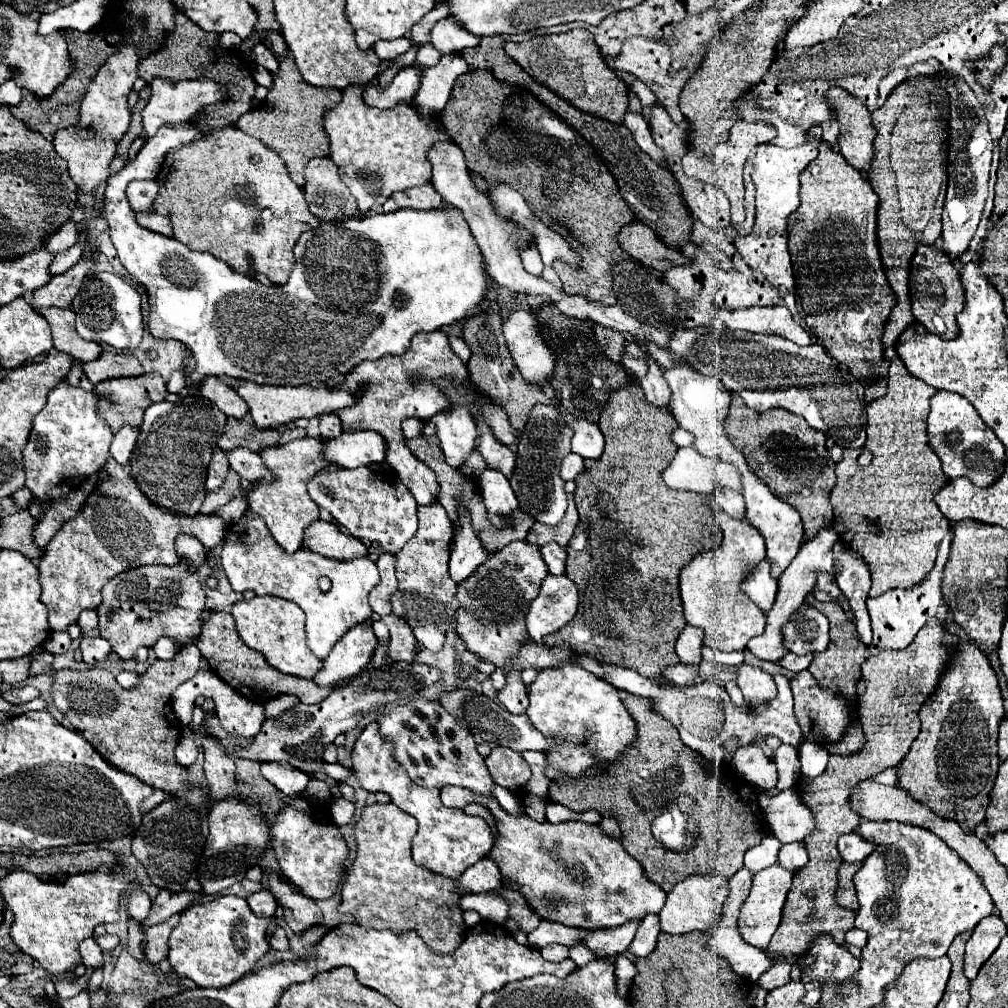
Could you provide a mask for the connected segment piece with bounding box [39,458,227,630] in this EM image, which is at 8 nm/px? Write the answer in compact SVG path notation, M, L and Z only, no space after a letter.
M113 458L107 460L107 466L99 470L99 484L85 506L75 518L63 522L39 562L41 602L49 610L51 630L67 630L69 624L77 622L83 610L97 608L101 604L101 588L115 574L145 564L177 564L179 556L175 552L175 540L179 534L195 536L205 548L215 548L227 534L227 522L217 514L181 518L163 512L149 504L139 492L125 466L117 464Z

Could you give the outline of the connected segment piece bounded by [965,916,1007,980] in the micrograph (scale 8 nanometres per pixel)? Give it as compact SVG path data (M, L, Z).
M987 916L973 930L973 936L969 938L967 950L965 950L965 974L971 980L977 976L983 962L987 962L989 956L997 950L1005 934L1007 934L1007 926L999 916Z

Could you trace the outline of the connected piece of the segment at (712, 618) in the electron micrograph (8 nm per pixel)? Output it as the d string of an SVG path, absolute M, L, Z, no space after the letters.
M727 514L717 516L723 530L723 544L715 550L701 552L681 570L681 600L685 620L705 630L705 644L713 650L745 650L747 642L765 630L765 614L739 590L751 566L765 558L765 542L759 530L747 520L735 520Z

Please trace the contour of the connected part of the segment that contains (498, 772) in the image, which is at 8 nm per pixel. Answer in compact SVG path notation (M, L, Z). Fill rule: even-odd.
M495 746L491 750L491 754L487 756L487 770L491 774L491 778L495 780L495 784L515 790L527 784L527 780L531 778L531 770L529 766L523 762L519 752L513 752L509 748L503 746Z

